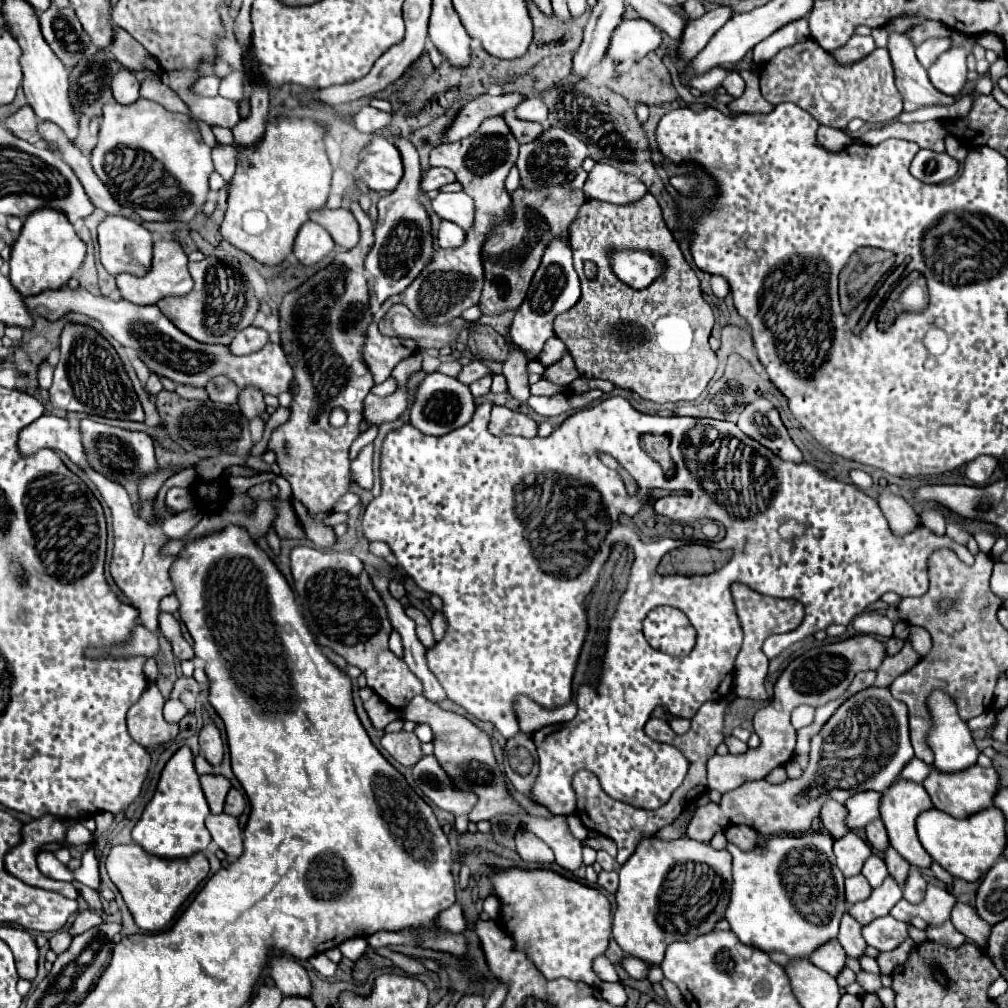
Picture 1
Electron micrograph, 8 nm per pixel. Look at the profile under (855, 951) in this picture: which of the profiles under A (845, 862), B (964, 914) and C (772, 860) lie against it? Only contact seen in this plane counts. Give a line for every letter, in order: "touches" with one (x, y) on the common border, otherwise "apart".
A: apart
B: apart
C: touches (839, 924)

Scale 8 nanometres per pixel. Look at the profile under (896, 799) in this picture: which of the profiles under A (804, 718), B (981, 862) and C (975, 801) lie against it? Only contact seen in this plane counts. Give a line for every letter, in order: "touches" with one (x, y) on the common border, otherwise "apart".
A: apart
B: touches (917, 834)
C: touches (928, 794)

